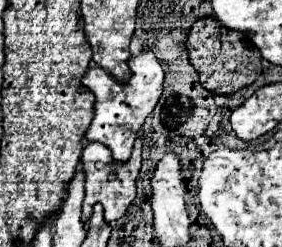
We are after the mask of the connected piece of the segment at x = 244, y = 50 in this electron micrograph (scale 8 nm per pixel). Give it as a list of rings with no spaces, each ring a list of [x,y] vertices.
[[[214,16],[200,18],[188,32],[188,56],[190,64],[200,76],[200,82],[212,94],[232,94],[244,86],[250,86],[262,72],[262,58],[256,46],[246,40],[242,32],[228,30]]]

